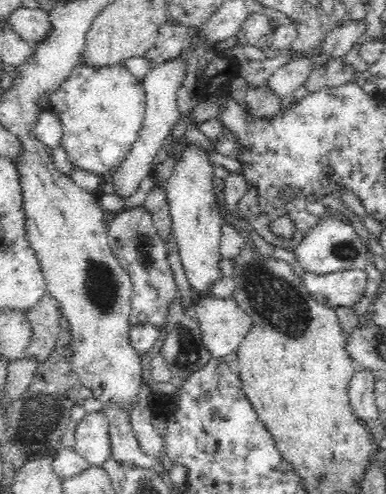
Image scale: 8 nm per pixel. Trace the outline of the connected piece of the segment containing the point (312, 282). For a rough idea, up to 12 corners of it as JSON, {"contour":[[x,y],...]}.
{"contour":[[364,268],[303,283],[321,305],[356,306],[368,294]]}

